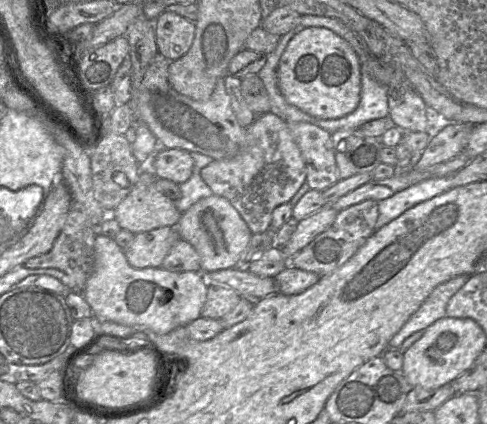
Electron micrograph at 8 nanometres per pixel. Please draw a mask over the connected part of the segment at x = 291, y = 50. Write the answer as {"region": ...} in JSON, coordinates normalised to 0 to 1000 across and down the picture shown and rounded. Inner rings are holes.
{"region":[[[667,64],[618,66],[579,127],[569,175],[585,236],[639,274],[698,278],[725,264],[737,248],[743,182],[739,139],[708,92]]]}

